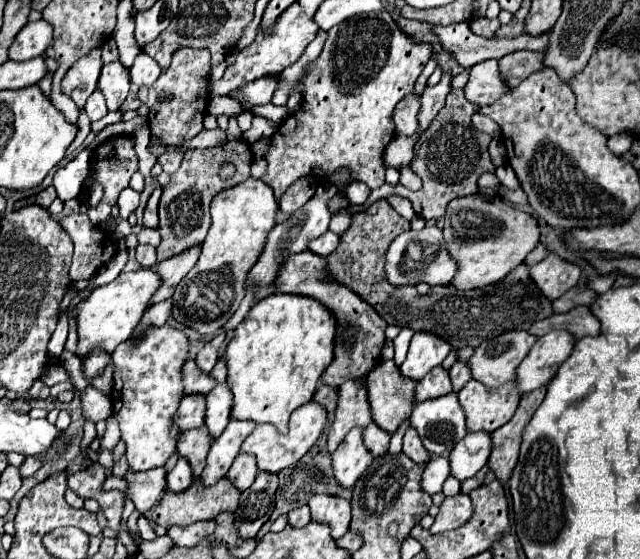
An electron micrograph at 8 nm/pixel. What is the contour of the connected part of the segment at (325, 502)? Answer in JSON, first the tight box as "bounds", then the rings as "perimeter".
{"bounds":[309,495,351,541],"perimeter":[[[315,495],[309,501],[311,521],[319,521],[331,527],[331,537],[337,541],[349,529],[351,521],[351,505],[347,499],[333,495]]]}

